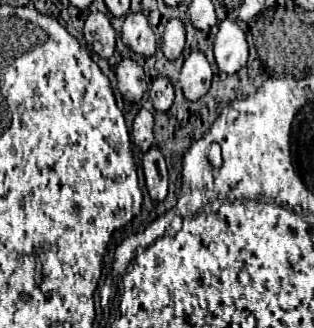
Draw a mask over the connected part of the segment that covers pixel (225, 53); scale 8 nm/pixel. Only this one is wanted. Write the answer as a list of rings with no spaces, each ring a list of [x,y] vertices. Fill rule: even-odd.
[[[222,20],[213,44],[218,70],[236,74],[248,60],[248,42],[244,30],[234,20]]]

